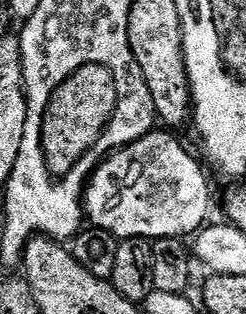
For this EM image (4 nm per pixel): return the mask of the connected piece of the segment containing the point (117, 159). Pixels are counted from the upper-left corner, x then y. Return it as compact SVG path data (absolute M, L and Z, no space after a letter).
M154 129L150 134L136 138L135 143L127 145L123 151L118 151L102 161L93 175L90 176L88 186L85 188L84 194L84 215L87 220L95 228L107 231L108 234L114 235L116 240L124 239L149 239L155 241L157 239L185 237L184 235L193 236L207 222L206 214L210 211L210 187L206 184L206 175L202 172L202 167L173 139L171 132L166 129Z

